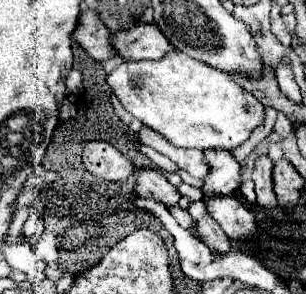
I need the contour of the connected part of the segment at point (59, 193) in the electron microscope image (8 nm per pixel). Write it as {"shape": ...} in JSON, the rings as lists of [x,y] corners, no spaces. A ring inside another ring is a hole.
{"shape":[[[72,43],[72,49],[74,49],[74,69],[78,69],[84,77],[84,93],[76,103],[76,115],[60,123],[52,135],[52,141],[46,149],[42,165],[44,169],[58,173],[58,179],[52,183],[44,183],[36,195],[36,201],[42,203],[44,231],[54,233],[58,239],[62,235],[64,237],[68,235],[68,243],[58,243],[60,267],[70,273],[80,273],[80,271],[86,271],[98,265],[100,259],[108,253],[108,249],[114,243],[118,243],[120,239],[124,239],[126,235],[130,235],[132,231],[140,227],[156,231],[164,239],[168,249],[172,249],[174,243],[172,243],[172,235],[164,229],[160,219],[156,219],[150,211],[138,209],[134,205],[134,199],[136,199],[136,191],[134,191],[136,177],[134,175],[130,175],[124,181],[118,181],[112,187],[100,185],[100,183],[84,183],[84,177],[78,177],[78,169],[84,169],[80,161],[82,145],[94,139],[104,139],[116,149],[122,149],[122,155],[128,157],[132,163],[136,163],[138,169],[144,169],[144,167],[152,169],[152,161],[140,153],[138,133],[132,131],[128,125],[124,125],[120,117],[116,115],[112,101],[110,101],[112,89],[106,83],[108,73],[104,71],[104,67],[98,61],[92,61],[90,55],[86,55],[86,51],[80,45]],[[124,133],[134,133],[134,143],[130,143]]]}

